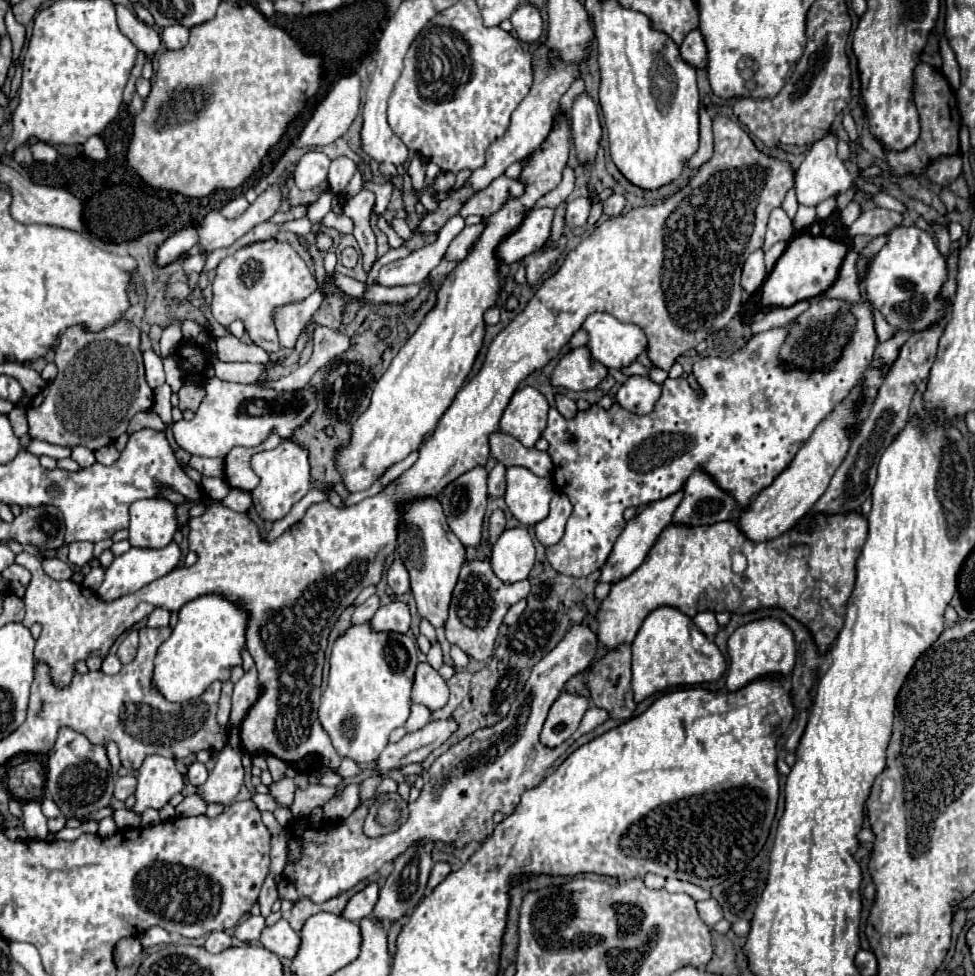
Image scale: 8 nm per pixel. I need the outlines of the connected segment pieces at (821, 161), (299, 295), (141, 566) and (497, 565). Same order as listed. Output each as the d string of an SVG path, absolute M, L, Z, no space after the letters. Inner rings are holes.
M830 128L818 142L812 144L808 156L804 158L804 162L800 164L800 168L796 170L796 182L794 182L794 190L796 190L796 196L798 196L798 202L800 204L806 204L806 206L816 206L820 204L822 200L826 200L828 196L832 194L840 194L844 190L848 190L852 184L856 184L858 188L864 188L868 190L868 193L876 194L883 191L882 186L874 186L869 182L864 182L862 178L854 178L850 176L850 172L846 170L844 162L838 158L836 154L836 146L838 146L838 136L836 132Z
M256 242L232 256L224 258L216 268L214 278L214 298L212 316L218 324L228 326L232 320L240 318L252 338L252 342L268 353L280 349L279 339L274 326L273 311L280 304L302 300L316 288L316 278L308 270L300 256L288 242Z
M170 542L170 546L164 546L162 550L138 550L138 548L130 548L126 554L114 558L114 562L108 566L104 582L102 582L102 586L98 588L96 594L102 600L114 600L114 598L130 594L134 590L140 590L140 586L146 586L152 580L172 572L178 566L180 558L182 558L182 550L180 550L180 546L176 542Z
M524 526L504 530L492 550L492 570L508 584L528 578L534 566L536 548L530 532Z

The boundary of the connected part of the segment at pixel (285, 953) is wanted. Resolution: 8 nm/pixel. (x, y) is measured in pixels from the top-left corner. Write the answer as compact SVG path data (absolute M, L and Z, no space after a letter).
M280 918L274 926L266 926L262 930L260 944L282 958L294 958L300 946L300 936L290 928L284 918Z

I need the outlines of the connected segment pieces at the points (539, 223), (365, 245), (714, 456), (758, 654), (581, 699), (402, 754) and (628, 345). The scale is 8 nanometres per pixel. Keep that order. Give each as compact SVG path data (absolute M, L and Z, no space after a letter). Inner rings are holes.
M554 208L530 210L530 214L524 218L522 226L498 246L500 262L512 264L512 262L522 260L526 254L540 250L550 236L552 218L554 218Z
M360 192L350 198L344 206L344 214L354 220L354 238L362 250L362 266L364 272L370 272L376 262L376 238L370 228L370 214L374 206L374 192Z
M864 300L862 304L854 304L852 312L858 318L856 332L850 338L848 346L844 348L842 358L834 364L830 372L806 374L802 370L780 366L776 354L788 334L788 326L784 326L784 328L772 328L768 332L754 334L742 350L734 352L726 360L700 358L692 370L700 384L700 392L692 390L684 376L668 378L662 384L662 396L656 402L654 412L650 414L644 414L644 416L630 414L628 410L622 410L618 402L614 402L608 410L604 410L600 404L592 404L588 410L576 412L572 420L566 420L556 408L550 408L548 426L542 438L550 442L548 454L554 462L556 488L564 492L574 506L574 512L566 522L566 532L562 540L546 548L548 562L554 566L554 570L566 576L588 576L600 570L606 564L614 548L614 542L618 540L618 536L622 534L626 526L622 516L624 510L630 506L642 506L678 492L696 468L706 470L720 488L732 492L736 502L742 508L746 508L752 502L752 498L760 494L766 486L770 486L772 480L790 464L794 454L810 438L818 422L842 398L846 398L846 394L856 386L860 376L864 376L864 382L866 382L866 398L860 408L860 422L862 422L868 416L868 410L876 398L878 386L882 384L882 374L880 370L870 368L870 360L876 348L876 332L874 332L868 300ZM570 434L576 436L578 442L568 444Z
M760 618L752 620L732 632L728 638L728 656L730 656L730 670L726 678L726 686L730 692L740 690L750 680L762 674L782 674L788 676L796 662L796 644L790 626L786 626L778 618Z
M564 690L548 712L548 718L546 718L542 734L540 734L542 744L554 748L554 746L562 744L564 740L568 740L576 732L588 706L590 706L588 696L572 694L568 690Z
M438 720L430 722L424 728L406 734L400 742L388 744L378 758L378 772L386 772L398 768L402 764L422 762L432 750L436 750L452 732L456 730L456 722Z
M590 314L582 328L588 332L588 350L606 368L622 368L646 348L646 336L636 324L624 324L610 314Z

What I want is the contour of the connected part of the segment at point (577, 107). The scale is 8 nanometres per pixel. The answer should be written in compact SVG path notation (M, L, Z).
M580 94L570 110L572 122L572 138L576 146L576 154L582 166L594 164L596 152L600 148L602 126L598 120L598 108L588 94Z

